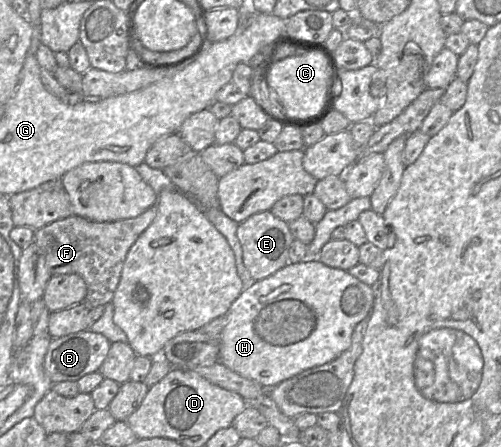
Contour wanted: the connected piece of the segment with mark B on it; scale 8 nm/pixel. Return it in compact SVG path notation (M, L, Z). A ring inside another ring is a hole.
M89 330L52 339L44 359L44 370L52 382L78 381L99 371L111 342Z

